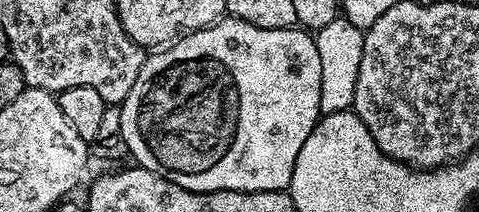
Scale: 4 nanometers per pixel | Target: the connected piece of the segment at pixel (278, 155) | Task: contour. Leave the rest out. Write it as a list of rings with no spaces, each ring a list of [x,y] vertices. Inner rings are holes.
[[[222,16],[220,21],[214,21],[212,25],[208,25],[205,29],[196,29],[194,33],[187,33],[177,38],[176,41],[158,48],[156,51],[150,52],[146,56],[143,67],[139,71],[139,79],[135,79],[135,87],[131,87],[131,91],[127,95],[127,99],[121,102],[119,108],[121,111],[121,122],[123,123],[123,139],[125,140],[125,148],[128,156],[133,156],[138,166],[152,173],[157,173],[161,177],[165,177],[171,183],[175,183],[179,187],[183,187],[187,191],[195,191],[196,193],[214,193],[215,191],[243,191],[244,193],[258,193],[259,191],[275,191],[280,193],[288,190],[293,172],[295,171],[295,159],[299,159],[299,151],[303,151],[303,143],[307,143],[307,135],[311,135],[311,131],[317,125],[319,118],[322,116],[319,107],[319,78],[320,64],[319,51],[317,43],[312,32],[306,31],[300,27],[292,29],[268,29],[267,27],[255,27],[255,23],[247,23],[238,17]]]

